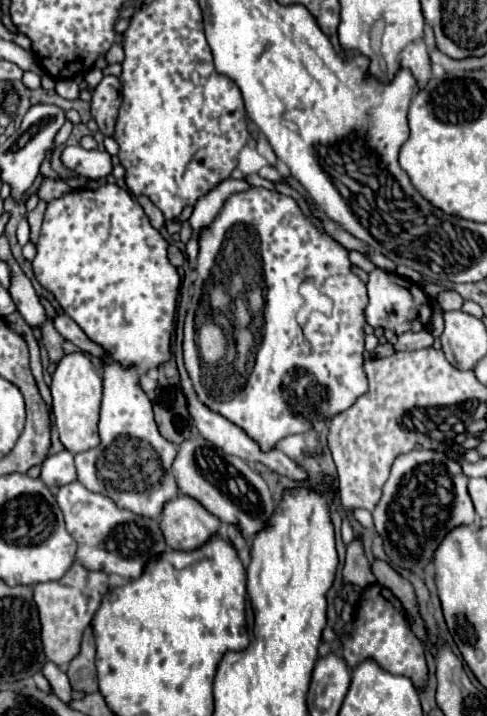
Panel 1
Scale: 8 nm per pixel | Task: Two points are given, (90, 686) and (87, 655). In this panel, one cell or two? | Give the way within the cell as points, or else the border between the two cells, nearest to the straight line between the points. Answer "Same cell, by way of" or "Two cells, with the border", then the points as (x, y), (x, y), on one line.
Same cell, by way of (90, 670)

